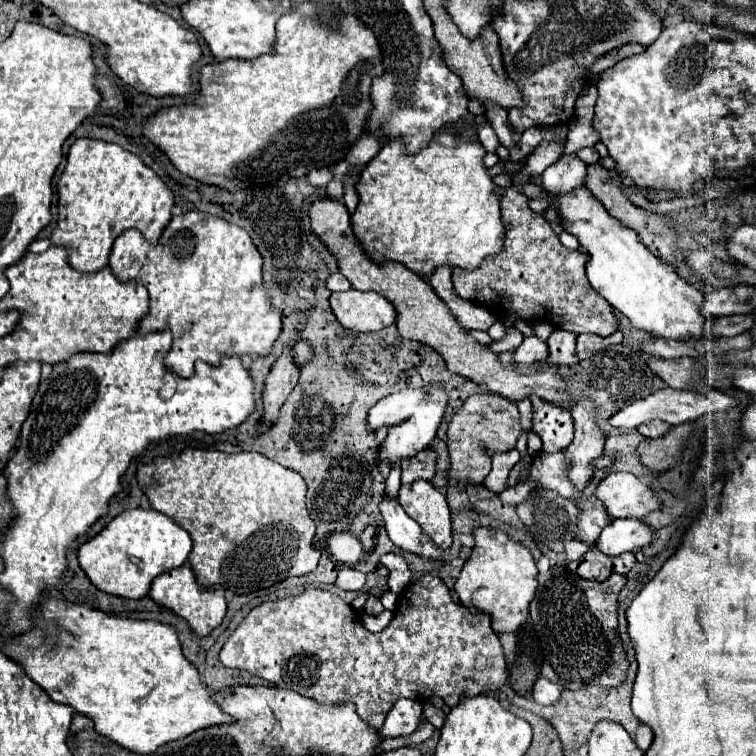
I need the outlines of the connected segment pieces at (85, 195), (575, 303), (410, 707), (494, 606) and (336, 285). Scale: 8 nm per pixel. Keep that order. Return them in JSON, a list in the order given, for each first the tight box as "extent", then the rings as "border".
[{"extent":[52,139,174,273],"border":[[[76,139],[76,143],[70,147],[66,157],[66,169],[62,177],[56,183],[58,191],[58,225],[52,231],[52,243],[64,245],[70,249],[70,265],[82,273],[94,273],[108,265],[108,257],[112,251],[112,243],[124,229],[138,229],[146,241],[158,243],[158,237],[162,235],[164,227],[172,219],[174,209],[174,195],[166,187],[166,183],[150,169],[146,167],[134,153],[122,149],[120,145],[100,141],[100,139]]]},{"extent":[452,187,618,335],"border":[[[508,187],[502,195],[502,221],[506,227],[504,249],[498,255],[486,257],[474,271],[456,267],[452,273],[454,293],[464,301],[486,307],[502,321],[508,315],[514,315],[516,321],[546,321],[556,325],[556,329],[572,331],[576,335],[612,335],[618,329],[618,317],[586,279],[584,265],[590,259],[588,253],[564,247],[550,221],[528,207],[528,197],[520,189]]]},{"extent":[380,699,422,737],"border":[[[398,699],[388,711],[384,725],[380,727],[382,737],[400,737],[410,735],[422,717],[422,705],[414,699]]]},{"extent":[454,527,536,633],"border":[[[478,527],[474,529],[476,545],[470,559],[464,563],[454,591],[464,607],[488,613],[494,633],[516,633],[528,619],[528,605],[536,595],[536,563],[532,553],[516,541],[510,541],[506,533]]]},{"extent":[328,273,352,291],"border":[[[332,273],[328,277],[328,289],[330,291],[346,291],[348,287],[352,287],[352,285],[348,283],[348,279],[342,273]]]}]

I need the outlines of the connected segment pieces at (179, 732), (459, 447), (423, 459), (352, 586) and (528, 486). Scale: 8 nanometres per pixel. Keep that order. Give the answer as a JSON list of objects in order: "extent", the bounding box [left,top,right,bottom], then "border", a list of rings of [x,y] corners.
[{"extent":[2,599,234,753],"border":[[[46,599],[42,601],[42,609],[38,609],[38,617],[34,617],[34,629],[14,641],[6,641],[2,651],[14,661],[20,661],[30,679],[54,701],[66,703],[78,713],[88,715],[100,735],[134,753],[154,753],[160,745],[188,737],[198,729],[234,723],[210,695],[210,689],[200,681],[198,669],[184,657],[178,633],[172,625],[122,619],[88,605],[68,605],[62,599]]]},{"extent":[446,393,522,487],"border":[[[476,393],[468,397],[462,409],[452,417],[448,425],[448,455],[450,467],[446,471],[448,485],[474,485],[480,487],[490,473],[492,455],[514,449],[522,427],[518,423],[520,413],[516,403],[496,393]]]},{"extent":[402,449,436,485],"border":[[[432,449],[418,451],[414,457],[402,459],[402,485],[410,485],[416,479],[432,479],[436,473],[436,453]]]},{"extent":[336,567,366,591],"border":[[[342,567],[336,579],[336,587],[344,589],[344,591],[360,591],[366,585],[366,575],[358,569],[352,567]]]},{"extent":[498,479,532,505],"border":[[[528,479],[526,483],[518,483],[514,487],[508,487],[506,491],[502,491],[498,497],[504,501],[504,503],[510,503],[510,505],[520,505],[526,501],[528,493],[532,491],[532,481]]]}]

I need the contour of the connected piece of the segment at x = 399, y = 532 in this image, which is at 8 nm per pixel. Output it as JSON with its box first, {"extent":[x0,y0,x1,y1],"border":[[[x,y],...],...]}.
{"extent":[380,499,450,561],"border":[[[386,499],[380,503],[380,513],[386,523],[388,537],[396,547],[400,547],[406,553],[420,555],[432,561],[446,561],[450,559],[450,553],[444,549],[438,549],[426,533],[422,533],[420,525],[406,515],[406,511],[400,507],[396,499]]]}

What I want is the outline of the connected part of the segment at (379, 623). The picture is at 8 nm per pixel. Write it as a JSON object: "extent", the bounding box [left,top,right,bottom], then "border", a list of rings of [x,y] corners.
{"extent":[362,611,394,633],"border":[[[382,611],[380,615],[362,615],[362,623],[364,623],[366,629],[378,633],[378,631],[388,627],[388,623],[392,621],[392,615],[394,613],[390,613],[390,611]]]}

